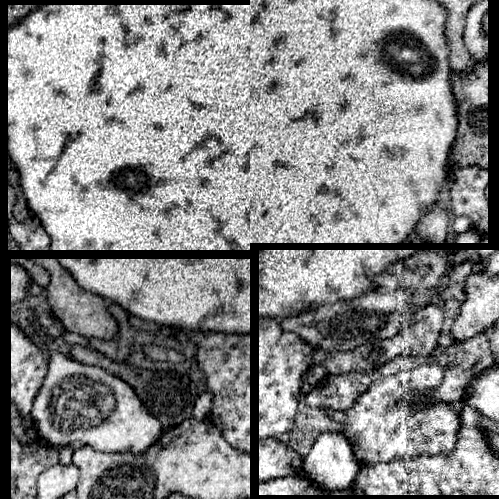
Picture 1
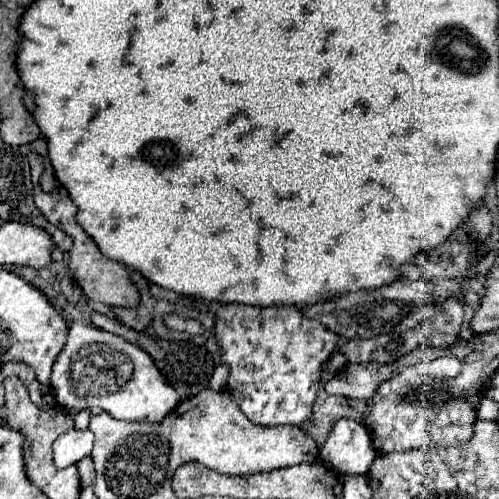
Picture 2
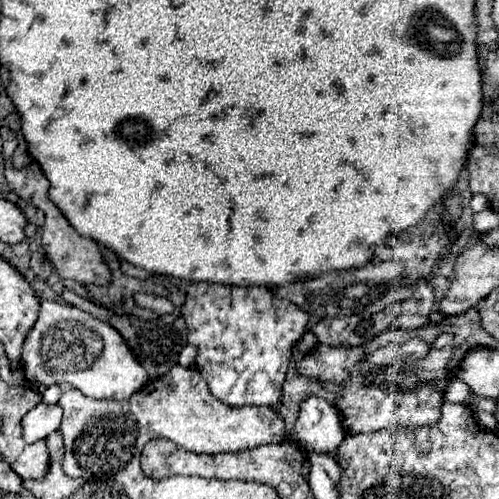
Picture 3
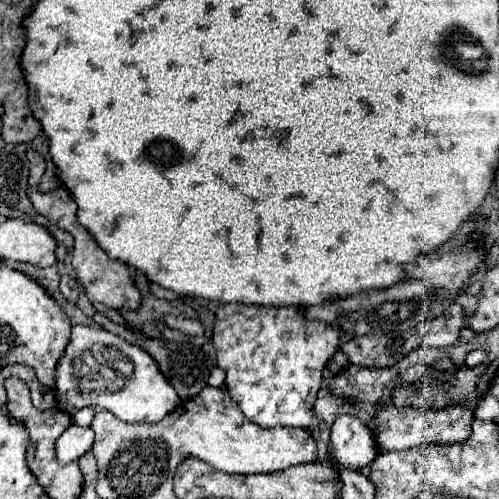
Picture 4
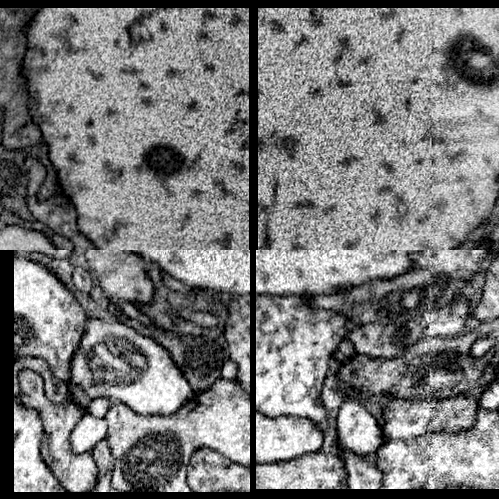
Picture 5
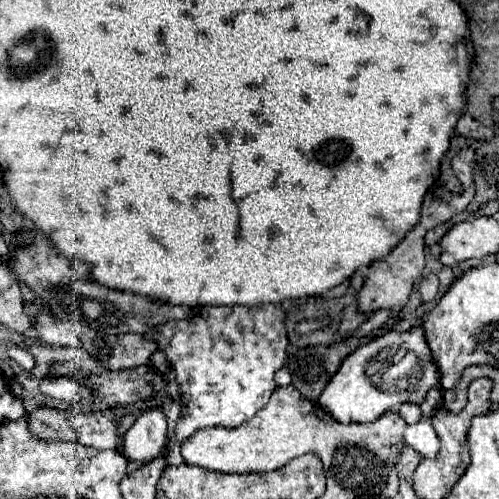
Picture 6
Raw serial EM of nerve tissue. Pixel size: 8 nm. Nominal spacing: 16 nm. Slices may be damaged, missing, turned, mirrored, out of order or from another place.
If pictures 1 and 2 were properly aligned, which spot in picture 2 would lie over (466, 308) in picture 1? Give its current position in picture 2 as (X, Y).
(487, 301)

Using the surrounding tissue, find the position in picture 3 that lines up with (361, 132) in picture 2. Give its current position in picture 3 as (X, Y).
(334, 113)

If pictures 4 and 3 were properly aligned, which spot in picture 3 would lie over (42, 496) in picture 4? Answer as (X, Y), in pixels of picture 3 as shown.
(9, 472)

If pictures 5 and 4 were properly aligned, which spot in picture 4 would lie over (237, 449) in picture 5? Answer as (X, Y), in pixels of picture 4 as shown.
(224, 457)

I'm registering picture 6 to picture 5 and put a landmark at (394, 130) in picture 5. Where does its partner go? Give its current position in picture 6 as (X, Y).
(112, 122)

